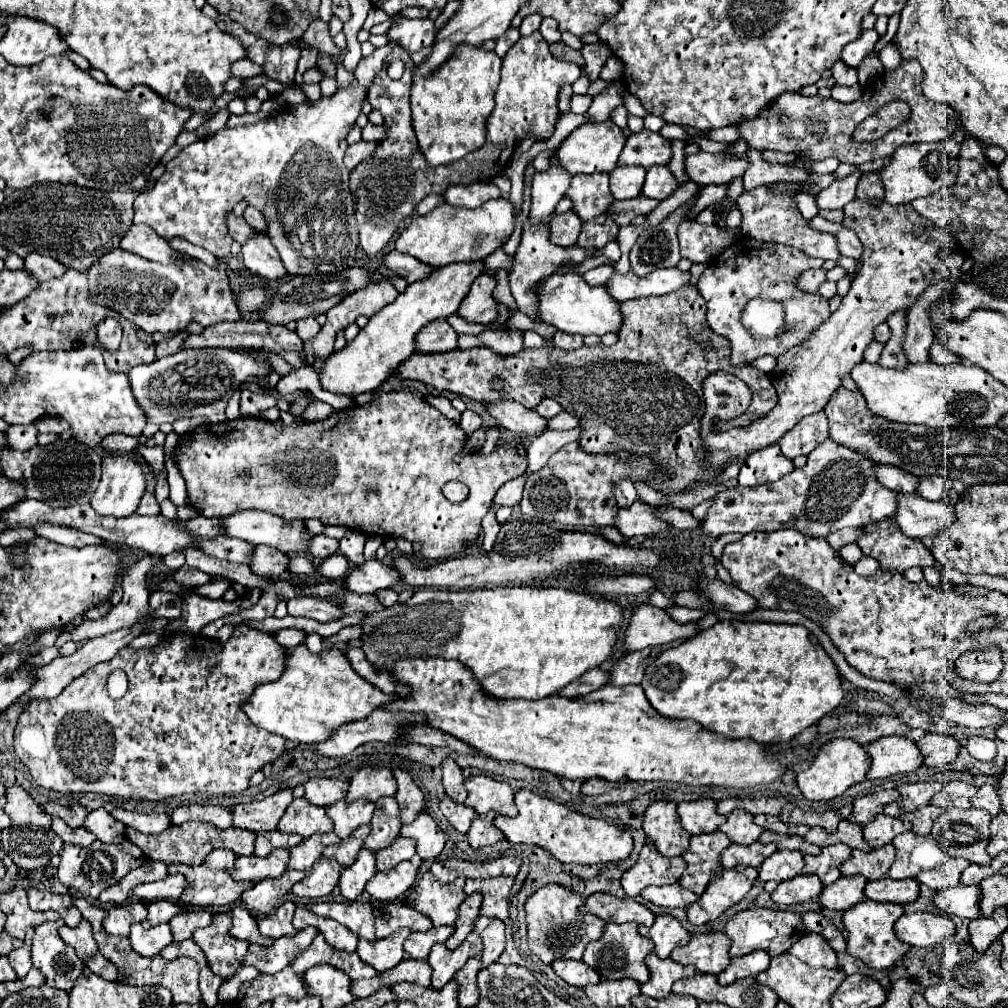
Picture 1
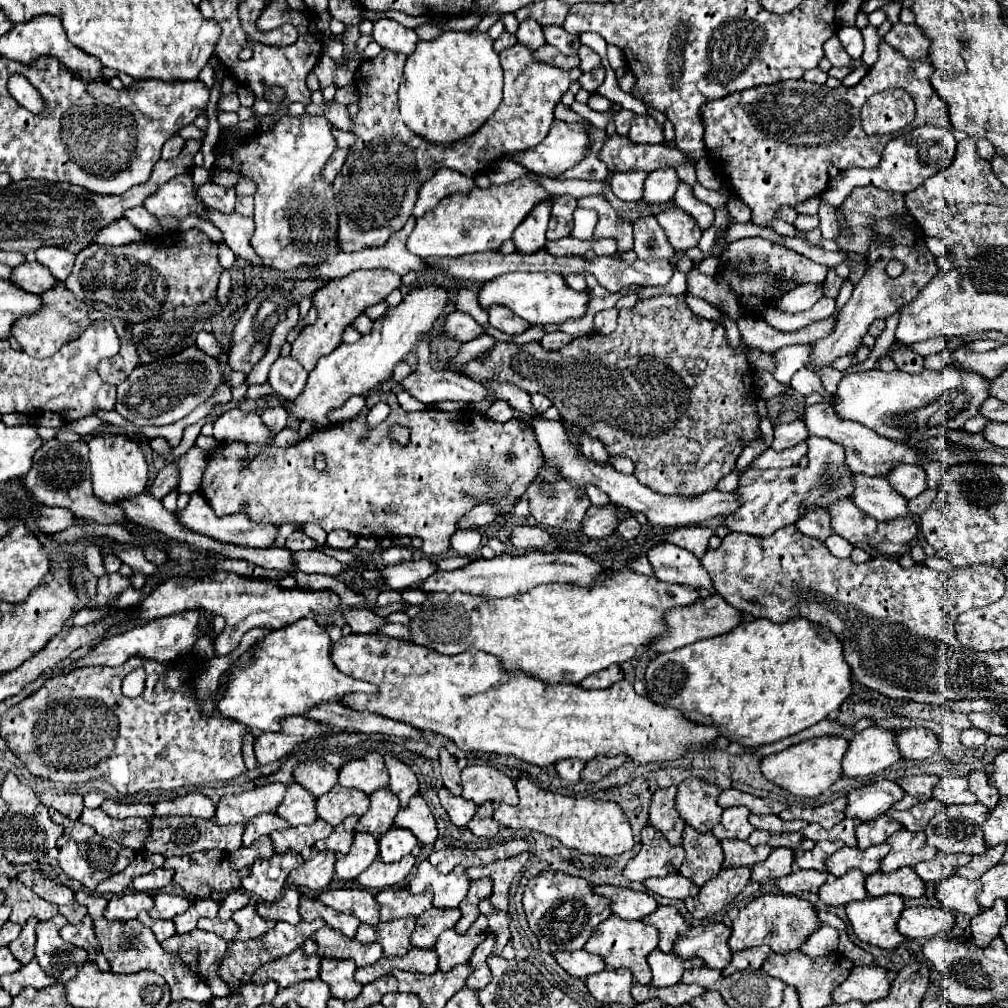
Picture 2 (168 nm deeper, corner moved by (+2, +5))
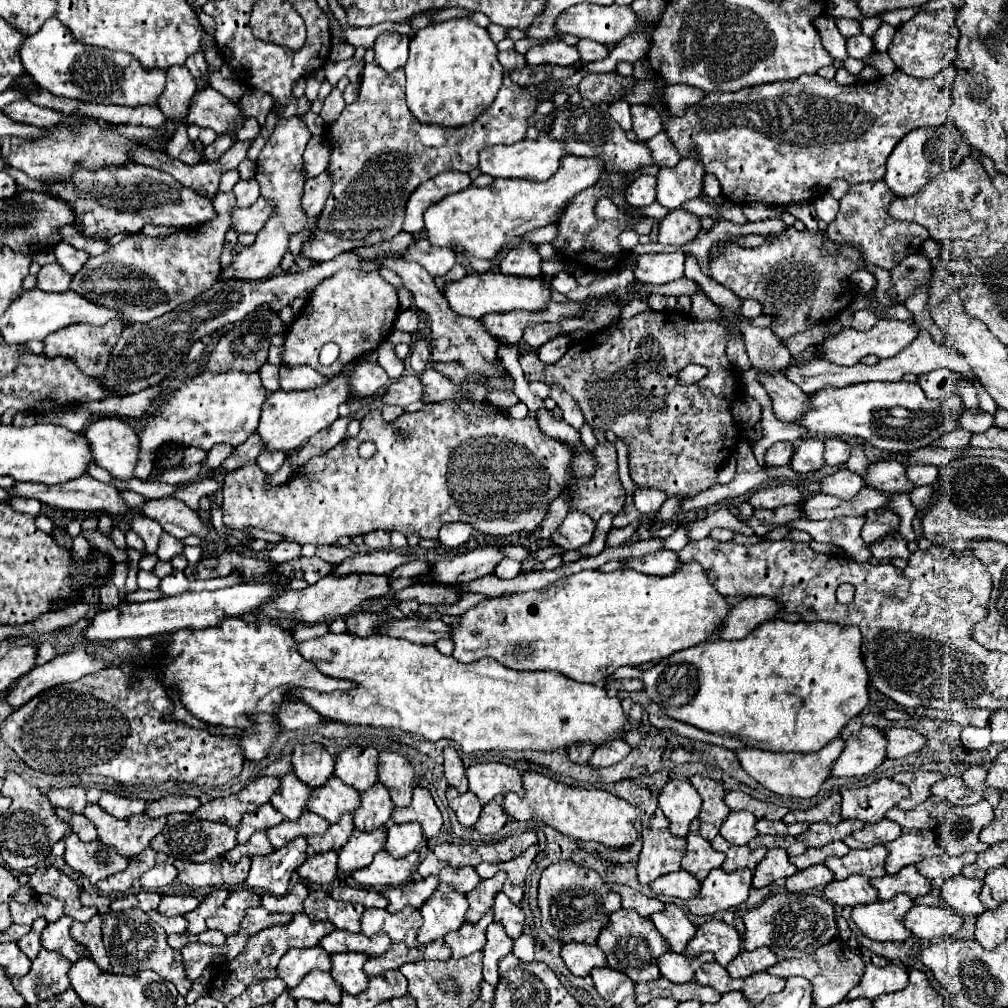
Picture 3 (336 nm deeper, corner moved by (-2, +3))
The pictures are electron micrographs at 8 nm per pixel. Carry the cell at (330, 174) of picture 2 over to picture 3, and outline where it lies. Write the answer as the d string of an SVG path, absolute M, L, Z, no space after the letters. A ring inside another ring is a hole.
M327 172L319 174L317 178L311 178L303 186L303 212L307 218L317 218L321 212L327 196L331 190L331 176Z

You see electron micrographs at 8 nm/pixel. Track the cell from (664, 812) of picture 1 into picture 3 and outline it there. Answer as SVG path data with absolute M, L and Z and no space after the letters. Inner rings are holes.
M671 780L659 794L659 808L671 822L671 832L687 836L689 824L701 810L701 798L689 780Z

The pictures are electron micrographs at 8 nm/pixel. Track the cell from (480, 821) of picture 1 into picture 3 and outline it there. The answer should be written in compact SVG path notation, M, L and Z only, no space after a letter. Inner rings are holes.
M503 794L495 796L491 802L487 802L487 804L483 806L481 816L479 816L479 820L475 822L475 828L477 828L481 834L495 834L495 832L499 832L499 830L505 826L507 816L505 816L501 804L503 804Z

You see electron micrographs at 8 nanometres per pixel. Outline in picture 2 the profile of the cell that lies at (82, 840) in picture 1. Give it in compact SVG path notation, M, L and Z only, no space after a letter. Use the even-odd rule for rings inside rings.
M51 812L51 820L53 820L55 824L59 824L59 826L63 826L65 834L67 834L69 838L73 838L75 842L85 842L87 838L91 838L91 836L95 834L95 830L93 830L91 826L85 826L85 824L81 824L79 820L69 820L67 816L63 816L63 814L59 814L59 812Z

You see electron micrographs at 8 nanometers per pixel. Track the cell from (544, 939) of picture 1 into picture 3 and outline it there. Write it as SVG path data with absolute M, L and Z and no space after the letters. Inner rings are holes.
M563 860L543 870L539 880L539 908L543 930L551 938L561 940L563 944L595 942L609 916L621 908L621 896L611 892L597 872Z

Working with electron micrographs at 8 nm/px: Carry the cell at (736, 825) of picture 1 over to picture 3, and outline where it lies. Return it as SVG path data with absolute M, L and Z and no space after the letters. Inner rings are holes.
M731 812L725 820L725 824L721 826L721 836L729 840L729 844L747 844L751 838L757 836L755 830L755 822L757 818L751 812Z

